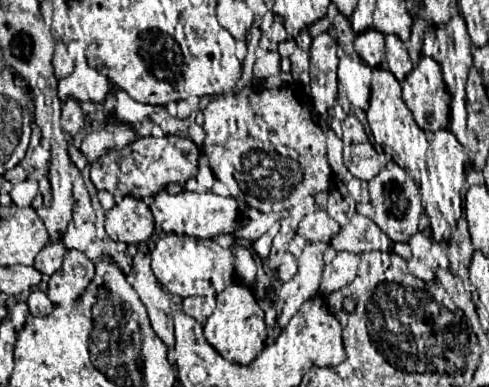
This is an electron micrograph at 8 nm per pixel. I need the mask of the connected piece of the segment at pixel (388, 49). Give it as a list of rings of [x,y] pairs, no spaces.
[[[395,36],[385,38],[385,64],[397,80],[403,80],[411,72],[411,62],[409,62],[409,56],[407,56],[407,48]]]

